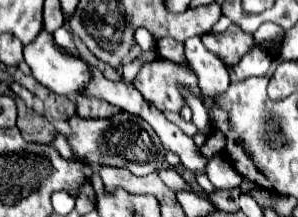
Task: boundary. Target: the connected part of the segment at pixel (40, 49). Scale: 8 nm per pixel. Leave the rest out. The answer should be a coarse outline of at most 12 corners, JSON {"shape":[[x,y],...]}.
{"shape":[[49,32],[23,48],[37,82],[73,94],[89,80],[83,60],[61,54]]}

